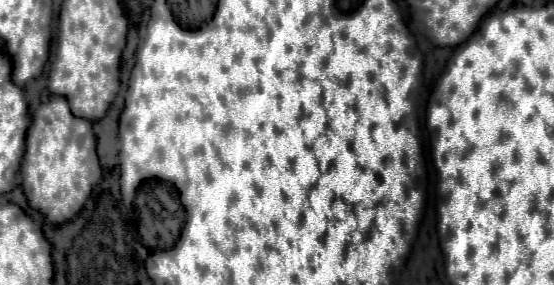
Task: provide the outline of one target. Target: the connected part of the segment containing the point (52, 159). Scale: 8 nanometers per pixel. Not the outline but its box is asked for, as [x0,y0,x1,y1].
[21,95,101,223]

